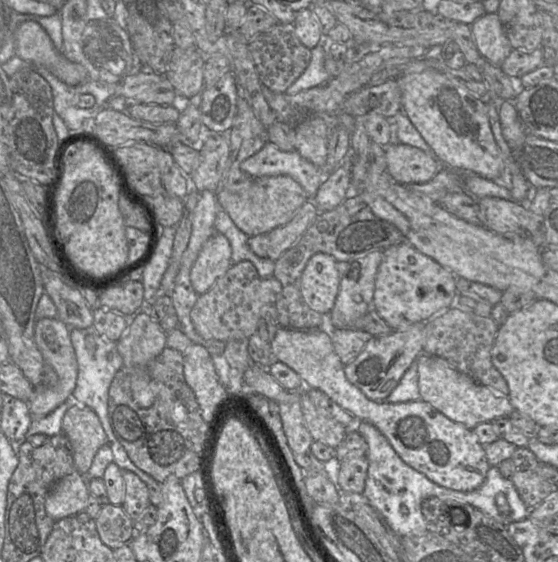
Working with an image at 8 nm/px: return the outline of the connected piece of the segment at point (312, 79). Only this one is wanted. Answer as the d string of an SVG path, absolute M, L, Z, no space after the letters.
M323 36L318 45L311 49L311 53L311 61L308 67L301 76L287 88L285 91L286 94L296 95L299 92L322 86L332 78L324 67L326 52L323 46Z

